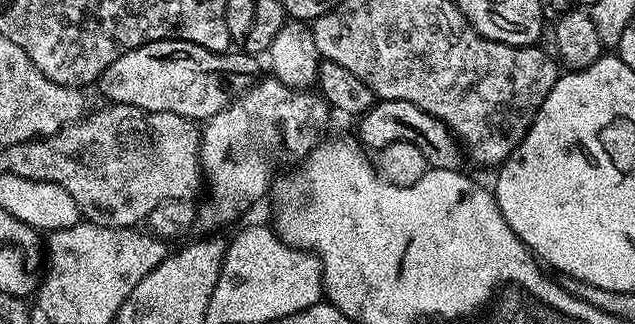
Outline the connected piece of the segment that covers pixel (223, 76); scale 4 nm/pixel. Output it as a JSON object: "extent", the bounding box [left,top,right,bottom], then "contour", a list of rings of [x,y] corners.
{"extent":[98,39,258,121],"contour":[[[163,39],[142,45],[130,53],[122,53],[118,61],[114,61],[102,72],[98,80],[98,88],[100,87],[101,93],[112,103],[134,105],[143,111],[178,113],[193,121],[206,121],[211,115],[216,115],[236,102],[253,83],[257,82],[256,63],[258,63],[257,56],[246,55],[236,49],[225,53],[211,51],[190,41]]]}

